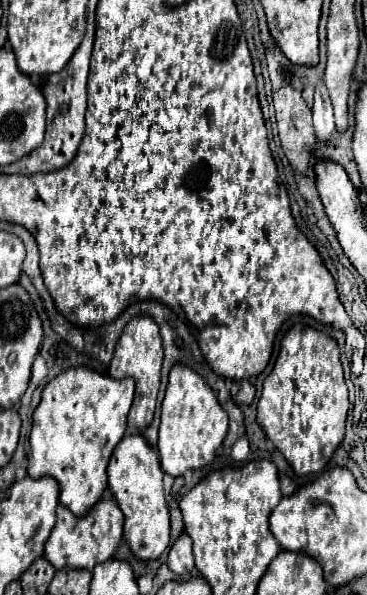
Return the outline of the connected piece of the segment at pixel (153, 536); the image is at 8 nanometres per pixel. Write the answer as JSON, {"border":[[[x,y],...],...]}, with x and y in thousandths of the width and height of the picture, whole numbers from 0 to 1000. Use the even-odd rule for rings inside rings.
{"border":[[[341,731],[302,765],[292,798],[297,822],[341,866],[335,906],[351,913],[357,929],[384,943],[428,939],[460,919],[460,855],[450,849],[444,792],[428,761],[390,731]]]}

